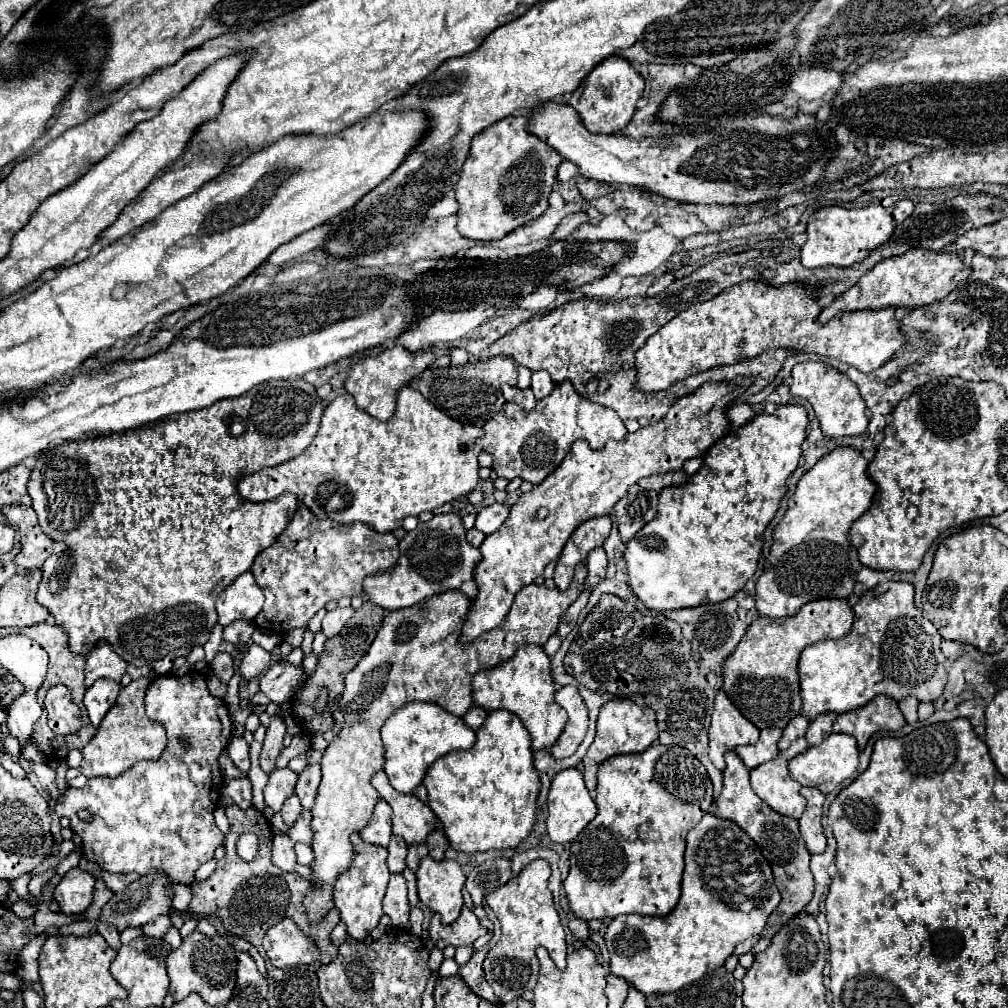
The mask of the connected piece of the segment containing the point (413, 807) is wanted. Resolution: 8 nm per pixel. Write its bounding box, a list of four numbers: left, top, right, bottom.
[371,770,437,846]

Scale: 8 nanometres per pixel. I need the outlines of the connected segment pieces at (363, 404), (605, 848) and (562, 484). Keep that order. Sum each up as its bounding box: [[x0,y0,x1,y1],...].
[[345,344,437,420],[563,744,713,922],[459,378,751,644]]

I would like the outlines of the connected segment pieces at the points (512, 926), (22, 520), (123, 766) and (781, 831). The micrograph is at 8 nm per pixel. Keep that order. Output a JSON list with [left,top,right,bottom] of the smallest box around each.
[[483,860,567,1004],[3,506,67,568],[79,678,167,778],[715,750,813,928]]

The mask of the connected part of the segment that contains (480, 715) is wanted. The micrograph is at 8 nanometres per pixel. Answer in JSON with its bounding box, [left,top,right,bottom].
[463,706,487,730]

